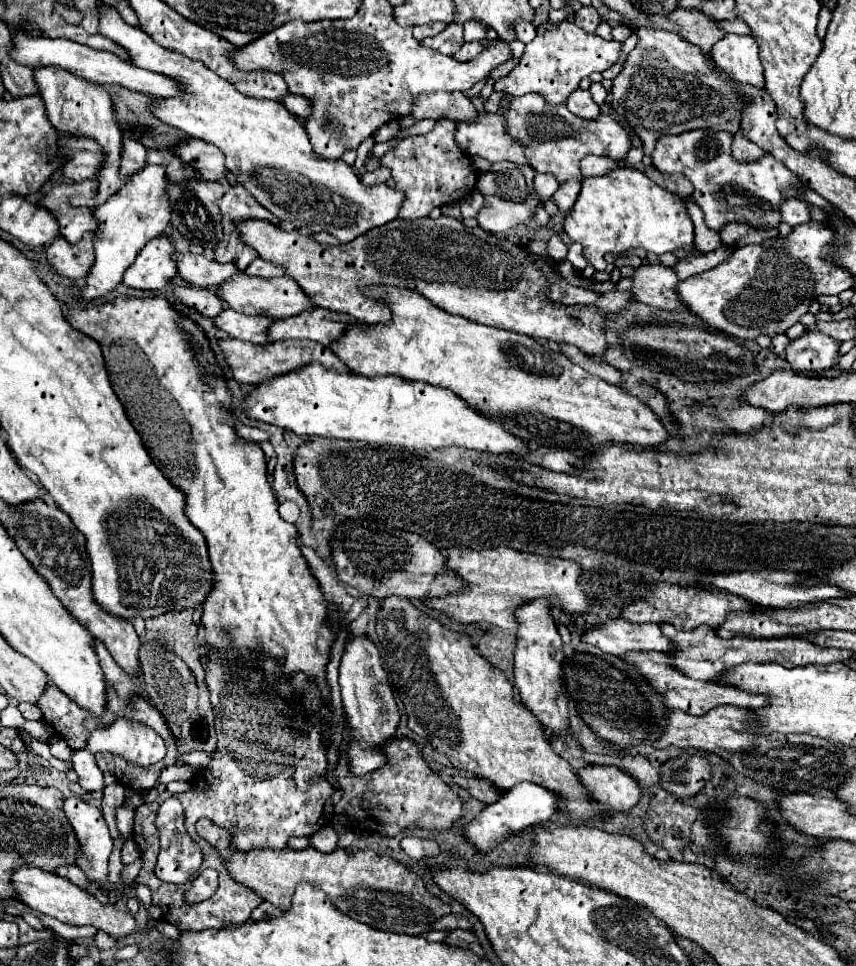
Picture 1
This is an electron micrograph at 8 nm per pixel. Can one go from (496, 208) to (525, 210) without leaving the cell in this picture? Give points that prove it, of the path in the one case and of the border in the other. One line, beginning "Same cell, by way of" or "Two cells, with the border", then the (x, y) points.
Same cell, by way of (510, 211)

